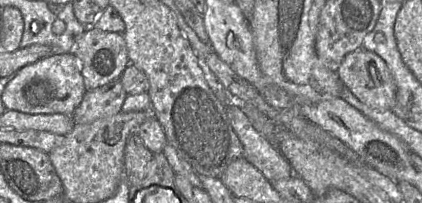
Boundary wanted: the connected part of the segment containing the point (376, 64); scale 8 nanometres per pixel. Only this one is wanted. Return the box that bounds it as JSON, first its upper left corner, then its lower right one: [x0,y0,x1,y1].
[337,48,396,109]

